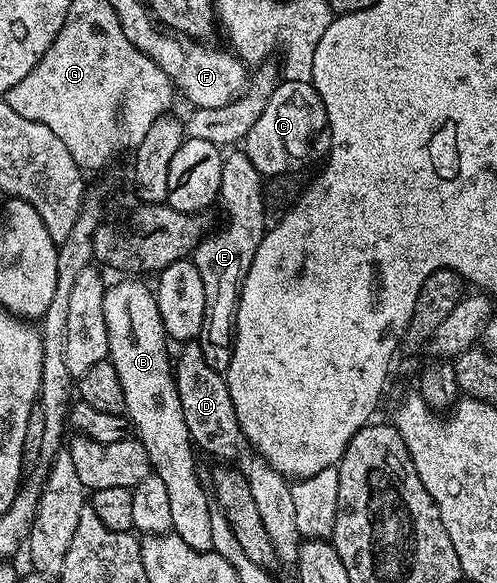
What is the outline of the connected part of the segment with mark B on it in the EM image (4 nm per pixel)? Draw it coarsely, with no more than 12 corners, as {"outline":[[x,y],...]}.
{"outline":[[105,288],[108,362],[126,418],[167,488],[171,531],[212,551],[157,297]]}

